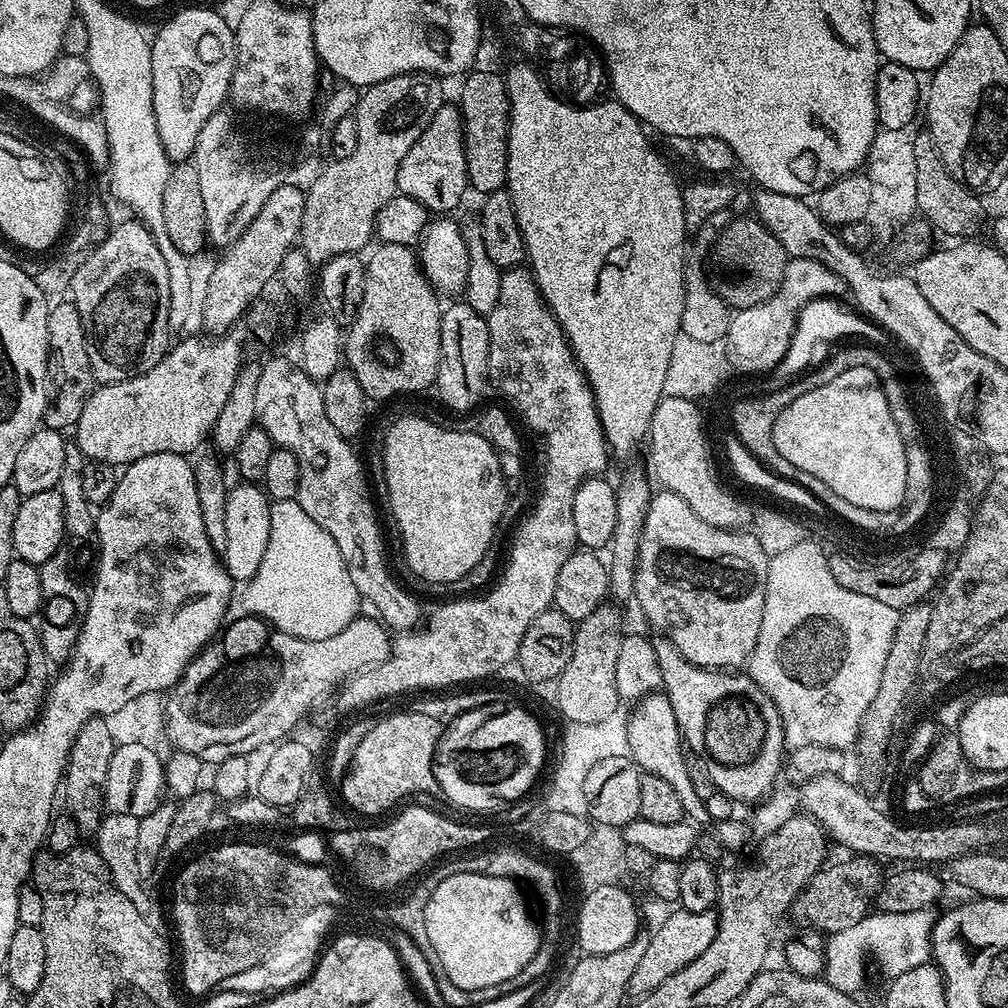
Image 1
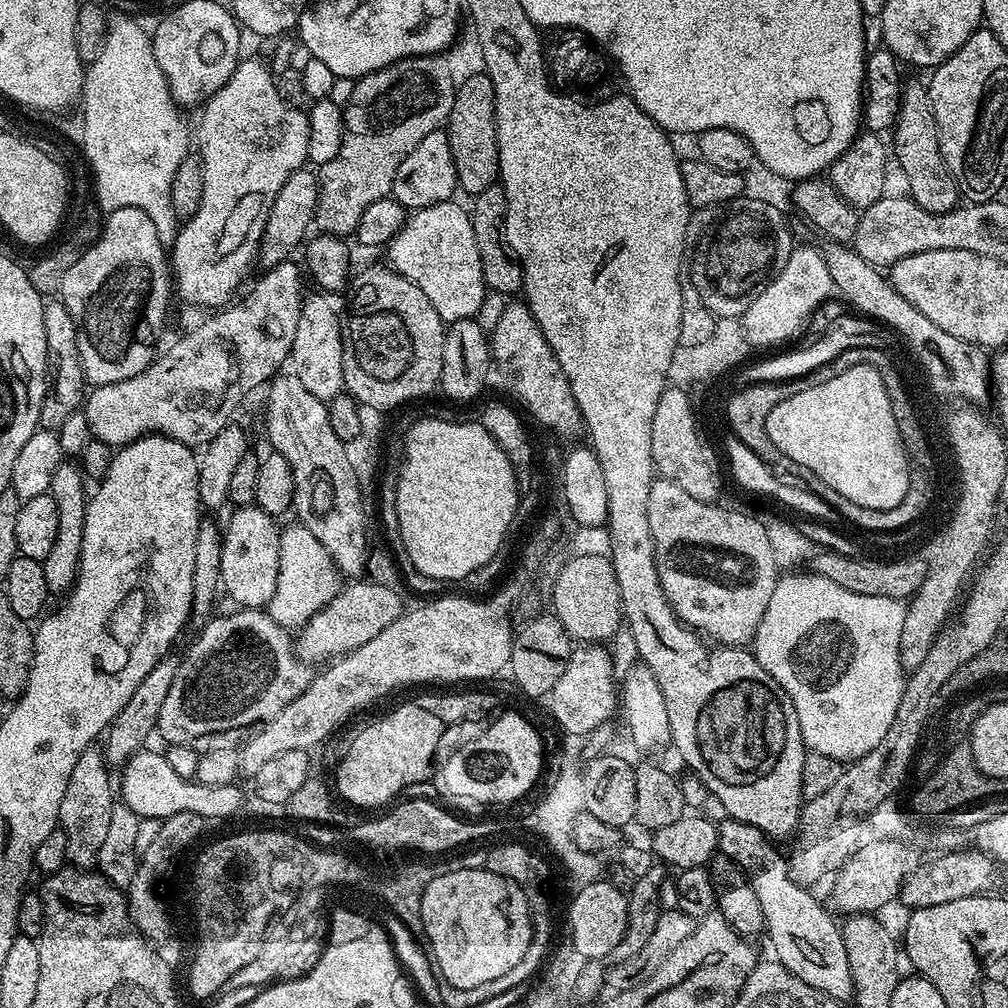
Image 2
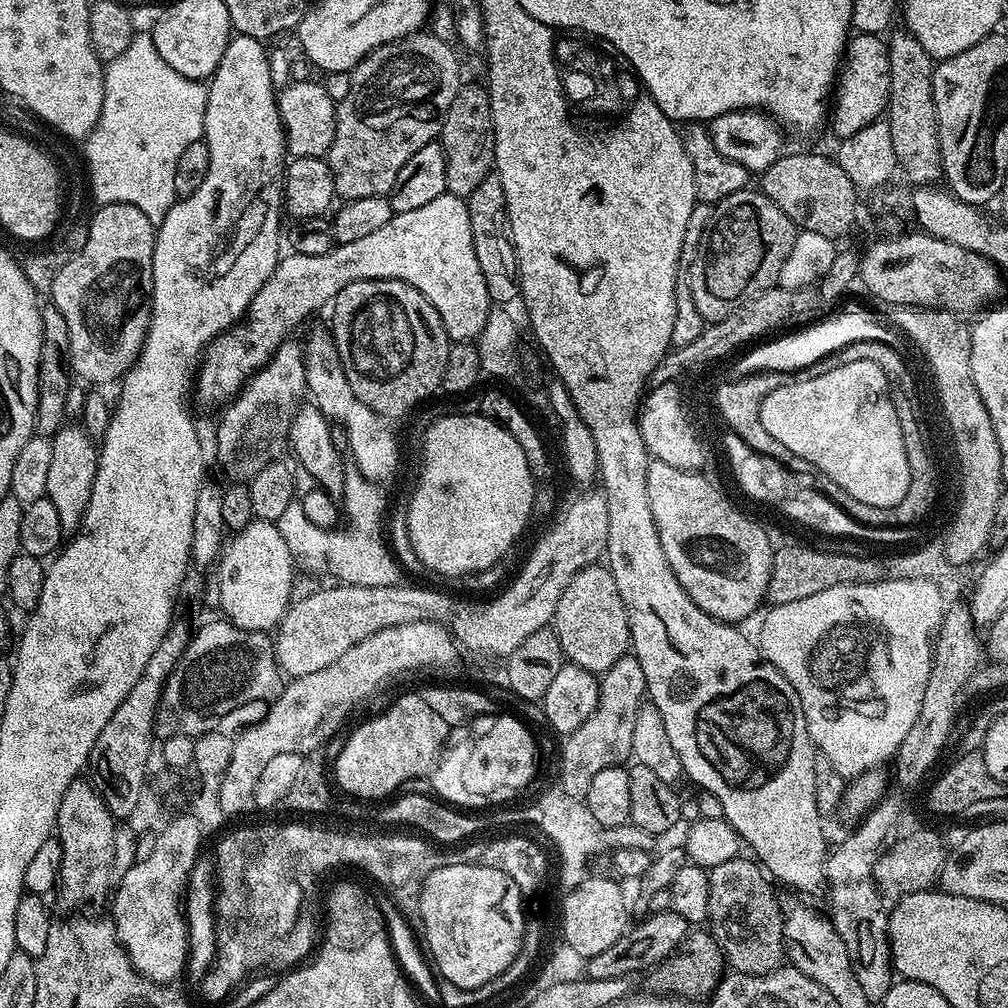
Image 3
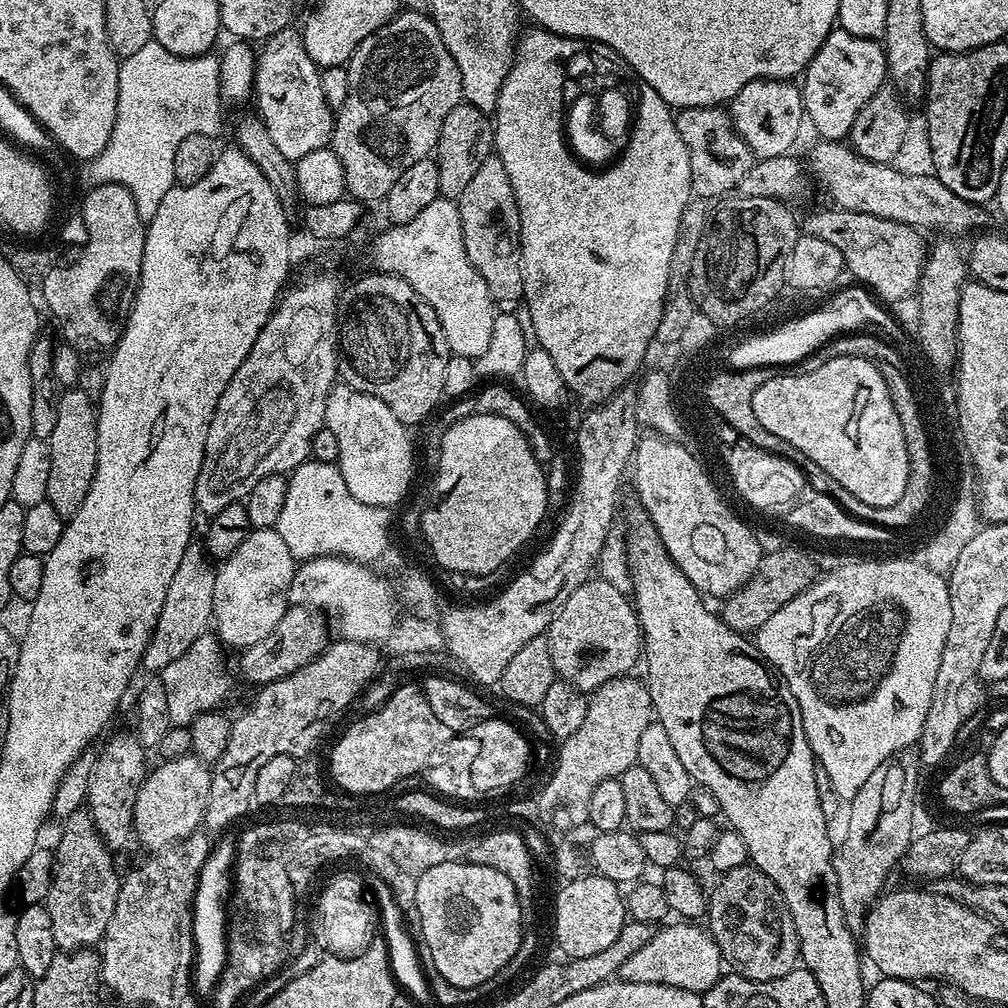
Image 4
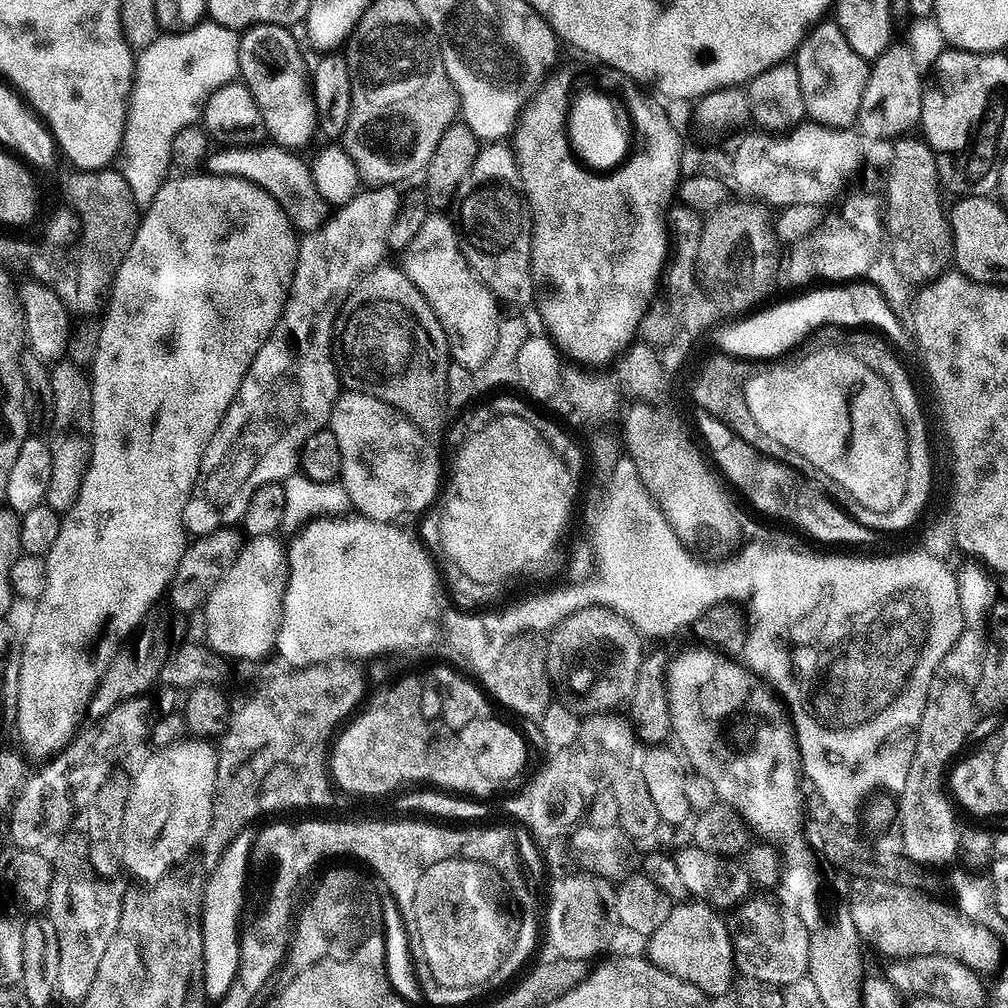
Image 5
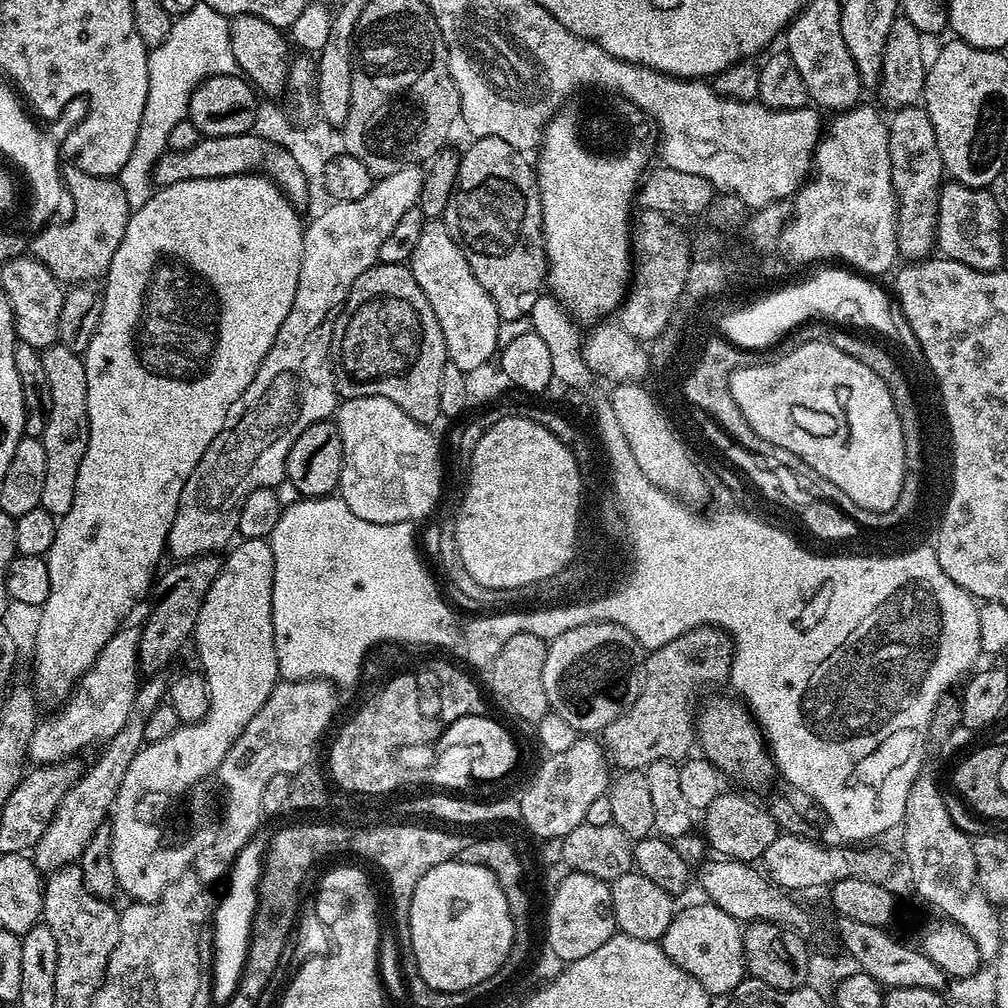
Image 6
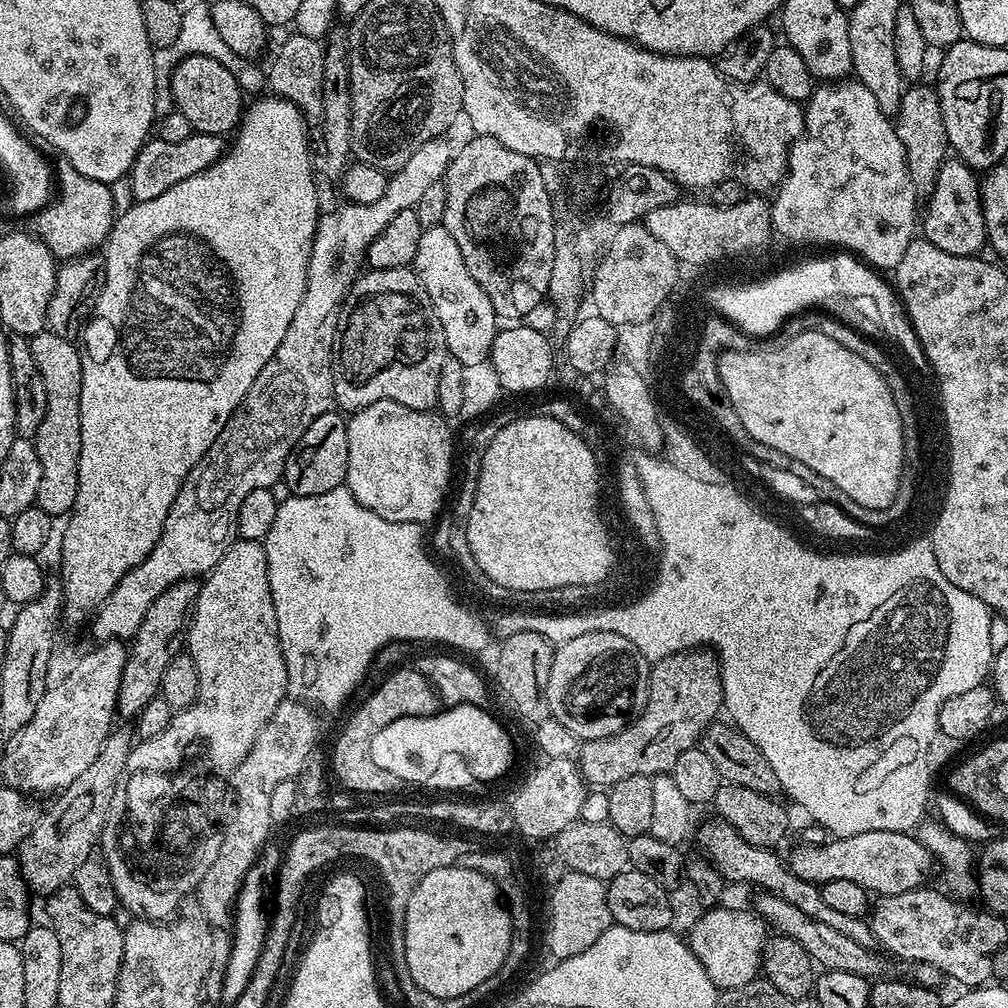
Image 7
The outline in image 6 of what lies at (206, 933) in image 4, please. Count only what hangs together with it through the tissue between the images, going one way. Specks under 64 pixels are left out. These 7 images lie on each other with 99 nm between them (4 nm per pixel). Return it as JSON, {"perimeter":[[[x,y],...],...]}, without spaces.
{"perimeter":[[[263,835],[253,836],[247,847],[240,852],[232,870],[226,877],[228,889],[224,897],[217,899],[214,905],[214,915],[210,927],[212,940],[212,960],[210,971],[211,995],[210,1000],[220,1006],[226,1006],[238,990],[238,982],[244,973],[244,963],[248,957],[248,943],[252,937],[252,919],[256,913],[256,898],[260,887],[260,876],[265,872],[266,840]]]}

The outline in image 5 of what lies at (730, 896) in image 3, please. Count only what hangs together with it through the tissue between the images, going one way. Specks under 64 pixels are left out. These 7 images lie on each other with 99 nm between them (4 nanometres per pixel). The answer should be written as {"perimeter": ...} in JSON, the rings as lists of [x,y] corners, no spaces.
{"perimeter":[[[756,895],[739,904],[730,928],[736,972],[745,979],[762,981],[776,987],[805,979],[809,966],[809,931],[800,918],[785,912],[777,899]]]}

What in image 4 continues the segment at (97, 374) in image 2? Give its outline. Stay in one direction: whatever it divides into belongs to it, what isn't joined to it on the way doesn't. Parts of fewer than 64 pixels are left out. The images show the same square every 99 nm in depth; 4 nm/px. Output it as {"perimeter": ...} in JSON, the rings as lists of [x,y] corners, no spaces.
{"perimeter":[[[100,182],[85,192],[82,207],[89,231],[88,243],[83,245],[75,267],[64,272],[56,266],[56,276],[46,280],[48,297],[43,303],[60,319],[67,343],[79,345],[80,336],[85,336],[88,340],[114,346],[124,333],[142,274],[146,222],[138,214],[138,206],[126,186]]]}

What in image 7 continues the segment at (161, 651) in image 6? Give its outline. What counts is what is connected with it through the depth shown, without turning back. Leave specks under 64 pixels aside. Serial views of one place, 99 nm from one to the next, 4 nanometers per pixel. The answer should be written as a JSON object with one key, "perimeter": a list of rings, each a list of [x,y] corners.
{"perimeter":[[[195,579],[180,580],[156,598],[150,610],[146,610],[144,621],[136,631],[134,643],[128,648],[128,661],[122,670],[122,682],[116,703],[116,711],[121,717],[138,717],[146,702],[160,695],[162,674],[166,674],[166,666],[170,666],[170,662],[178,654],[177,649],[172,649],[176,644],[176,635],[185,631],[199,592],[200,584]]]}

